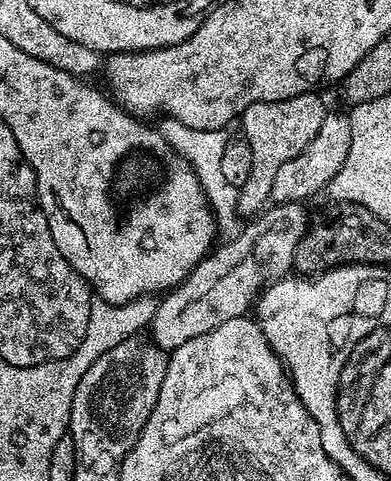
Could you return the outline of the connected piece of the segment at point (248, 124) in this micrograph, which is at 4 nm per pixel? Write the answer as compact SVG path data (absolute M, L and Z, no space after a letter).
M316 92L295 95L291 99L251 103L245 112L240 114L240 132L251 147L251 175L247 175L247 183L240 185L237 191L238 214L257 215L270 204L271 183L275 183L275 175L283 163L295 159L315 139L315 131L319 131L327 112L325 101Z

